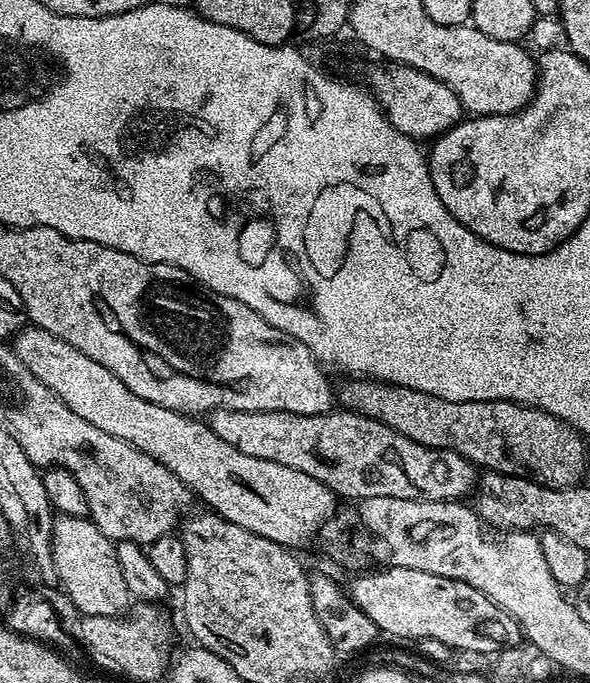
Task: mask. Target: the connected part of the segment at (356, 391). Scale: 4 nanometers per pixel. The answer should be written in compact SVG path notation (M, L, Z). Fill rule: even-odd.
M371 378L345 380L348 381L338 388L338 400L339 403L341 400L343 407L355 410L361 416L381 421L420 445L451 448L480 468L484 465L484 460L492 460L492 452L496 452L496 448L504 452L504 444L488 436L488 432L492 432L492 424L484 424L484 420L488 420L488 408L484 408L484 400L450 402L449 399L438 398L422 390L410 390L406 386L386 384L382 380Z

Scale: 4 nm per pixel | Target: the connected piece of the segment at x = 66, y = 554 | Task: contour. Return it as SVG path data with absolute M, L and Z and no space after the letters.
M57 515L53 519L52 561L58 584L64 587L69 602L77 608L80 616L118 616L122 610L129 607L130 593L126 586L126 578L122 578L122 566L116 557L116 544L109 536L102 534L102 530L98 530L91 518Z

